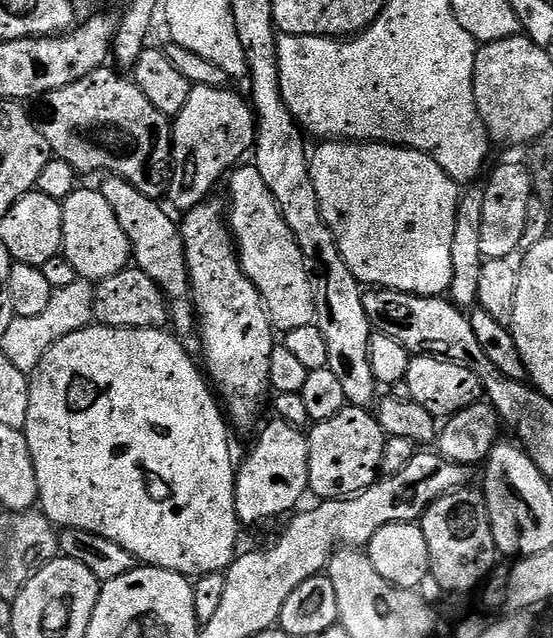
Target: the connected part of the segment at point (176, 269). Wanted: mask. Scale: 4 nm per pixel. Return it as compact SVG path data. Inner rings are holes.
M105 177L99 183L99 189L103 197L107 197L107 205L115 209L115 217L119 217L119 225L123 225L123 233L129 238L129 250L132 262L159 289L165 294L169 304L171 316L171 327L178 336L194 334L195 331L195 308L189 290L189 269L185 260L185 246L181 240L181 228L178 220L172 219L167 212L161 208L158 200L147 197L135 189L126 179L116 177Z

